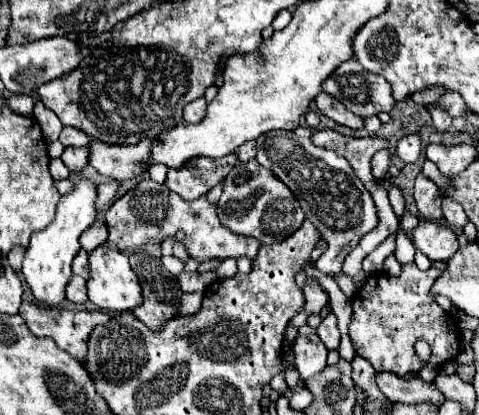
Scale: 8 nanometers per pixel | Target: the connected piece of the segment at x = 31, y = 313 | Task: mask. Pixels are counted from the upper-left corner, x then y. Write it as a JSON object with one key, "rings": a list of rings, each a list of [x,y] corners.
{"rings":[[[22,303],[20,305],[20,315],[26,321],[28,329],[38,335],[38,337],[52,337],[60,349],[70,353],[76,359],[82,359],[86,355],[86,341],[90,331],[100,325],[110,321],[108,311],[68,311],[68,309],[46,309],[38,307],[34,303]]]}

